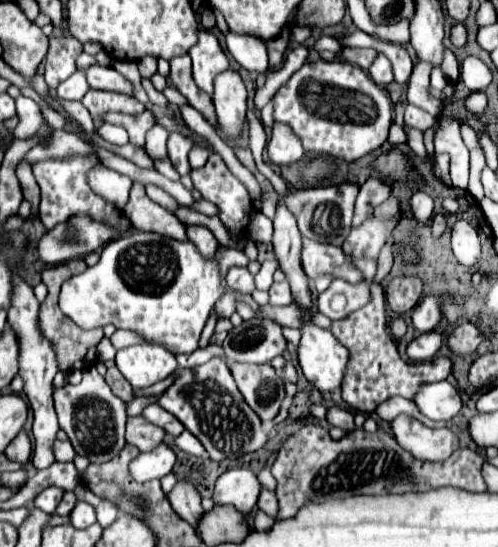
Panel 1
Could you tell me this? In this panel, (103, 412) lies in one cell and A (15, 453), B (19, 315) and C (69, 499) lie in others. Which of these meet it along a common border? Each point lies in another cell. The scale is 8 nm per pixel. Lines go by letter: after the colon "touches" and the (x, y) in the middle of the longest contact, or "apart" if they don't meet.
A: apart
B: touches (55, 409)
C: apart

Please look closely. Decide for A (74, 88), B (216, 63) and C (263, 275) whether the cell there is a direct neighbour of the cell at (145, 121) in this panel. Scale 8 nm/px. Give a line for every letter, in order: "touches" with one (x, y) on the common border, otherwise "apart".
A: apart
B: apart
C: apart

